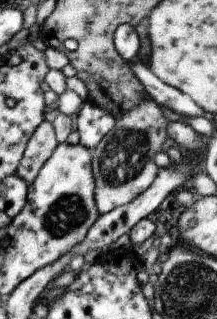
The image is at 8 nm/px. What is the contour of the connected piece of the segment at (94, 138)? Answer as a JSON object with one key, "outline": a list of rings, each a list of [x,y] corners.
{"outline":[[[84,101],[78,110],[75,129],[79,134],[79,143],[92,149],[115,123],[115,118],[103,108],[89,101]]]}

